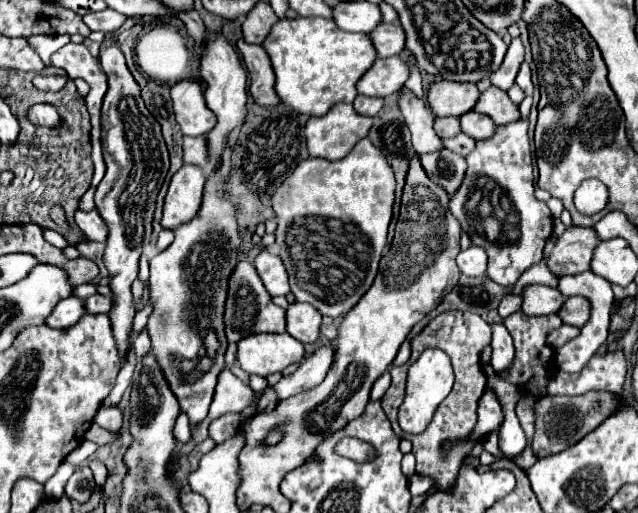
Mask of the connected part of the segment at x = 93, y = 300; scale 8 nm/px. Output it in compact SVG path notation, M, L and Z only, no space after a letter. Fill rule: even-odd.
M96 293L86 299L86 305L88 305L88 313L110 313L112 297L104 297Z

